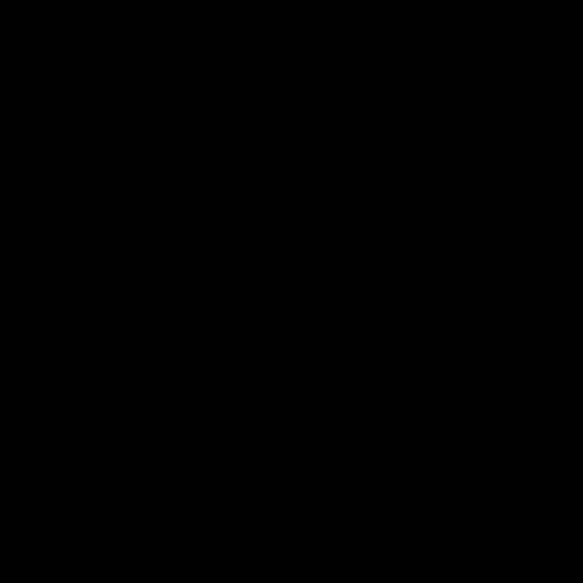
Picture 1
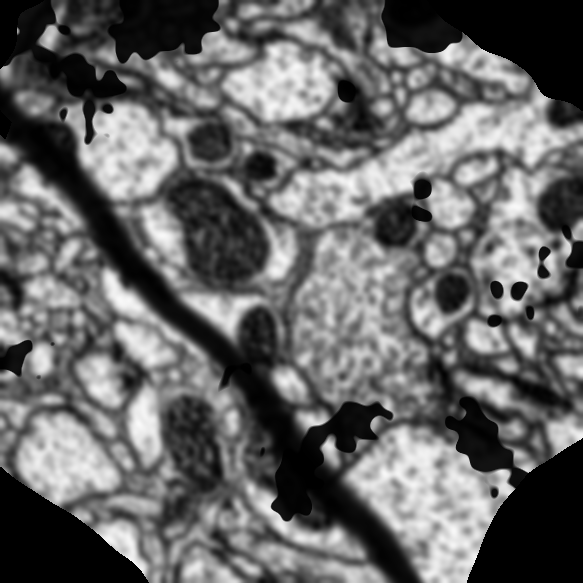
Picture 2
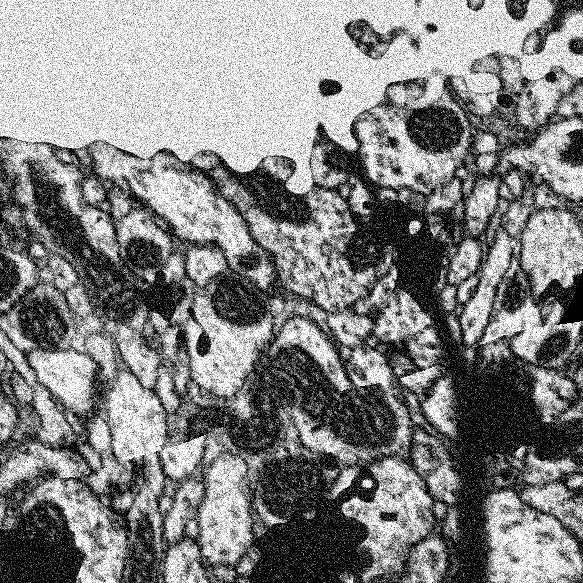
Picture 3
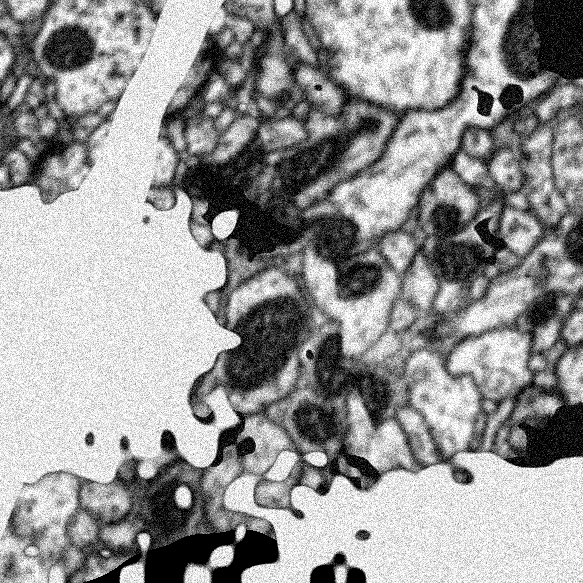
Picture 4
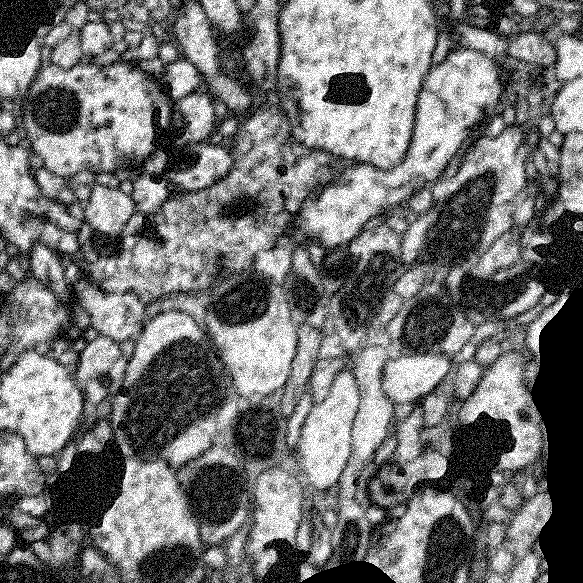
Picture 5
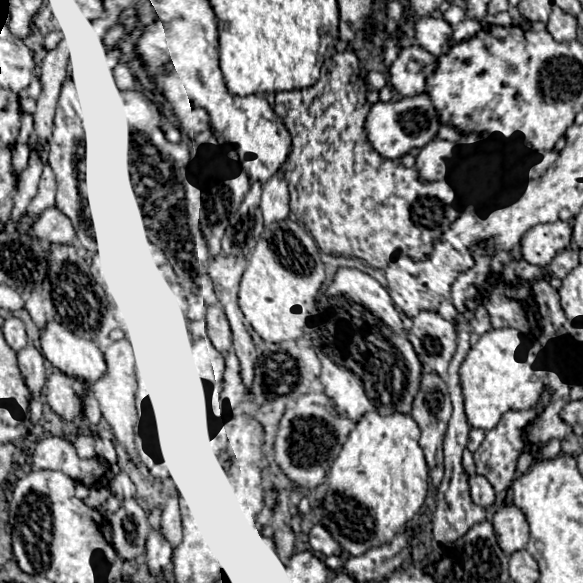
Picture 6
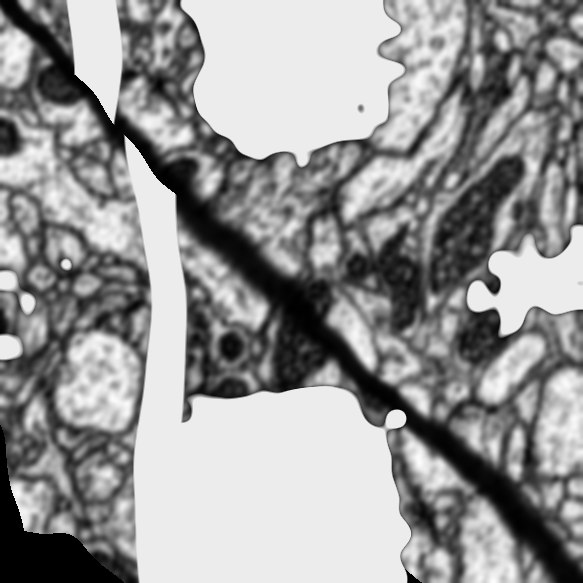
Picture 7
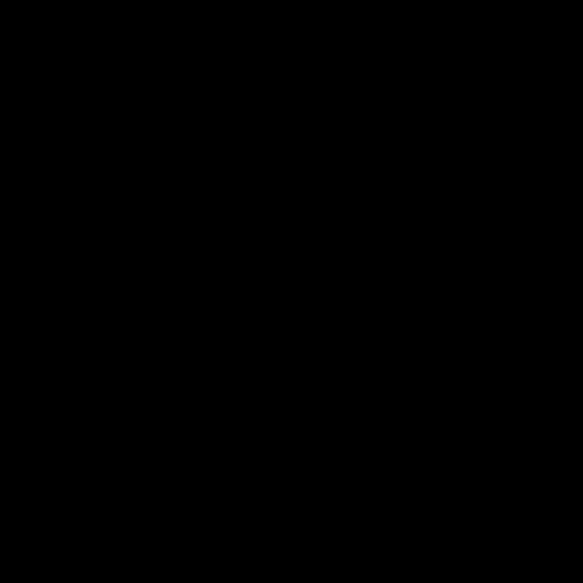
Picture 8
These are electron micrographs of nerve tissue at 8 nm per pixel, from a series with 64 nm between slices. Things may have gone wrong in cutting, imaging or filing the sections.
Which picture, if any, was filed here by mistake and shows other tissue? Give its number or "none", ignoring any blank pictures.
none

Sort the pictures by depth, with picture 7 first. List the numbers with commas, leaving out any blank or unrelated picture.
7, 2, 6, 5, 3, 4

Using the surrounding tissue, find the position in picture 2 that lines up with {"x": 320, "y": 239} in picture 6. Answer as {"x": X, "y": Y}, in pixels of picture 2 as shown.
{"x": 293, "y": 313}

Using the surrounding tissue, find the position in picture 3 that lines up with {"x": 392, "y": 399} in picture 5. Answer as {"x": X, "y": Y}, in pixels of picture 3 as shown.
{"x": 73, "y": 392}

